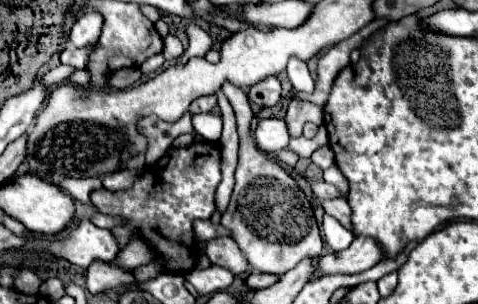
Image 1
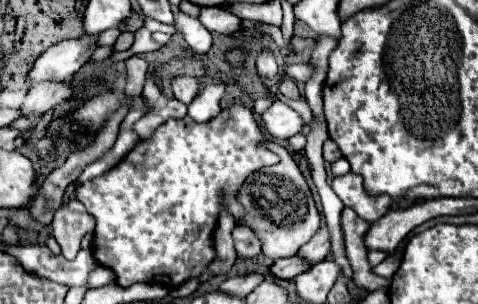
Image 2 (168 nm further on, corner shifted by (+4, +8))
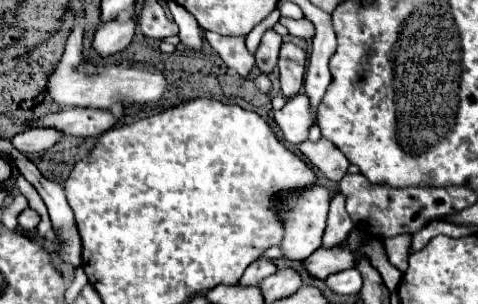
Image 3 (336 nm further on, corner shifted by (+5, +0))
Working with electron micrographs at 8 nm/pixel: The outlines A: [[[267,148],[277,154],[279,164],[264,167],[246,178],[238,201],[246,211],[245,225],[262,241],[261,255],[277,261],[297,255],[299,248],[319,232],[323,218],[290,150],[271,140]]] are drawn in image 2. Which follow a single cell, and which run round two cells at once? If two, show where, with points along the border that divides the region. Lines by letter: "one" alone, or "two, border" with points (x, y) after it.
A: one

